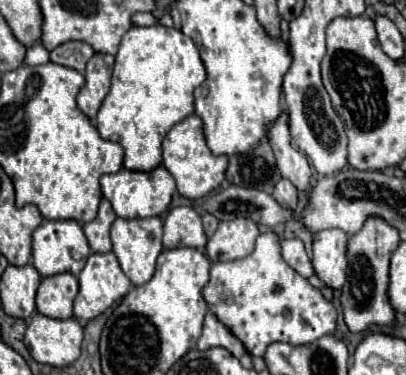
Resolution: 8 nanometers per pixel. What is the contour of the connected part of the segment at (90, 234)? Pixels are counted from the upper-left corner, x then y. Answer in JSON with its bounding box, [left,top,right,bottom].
[83,200,115,252]

